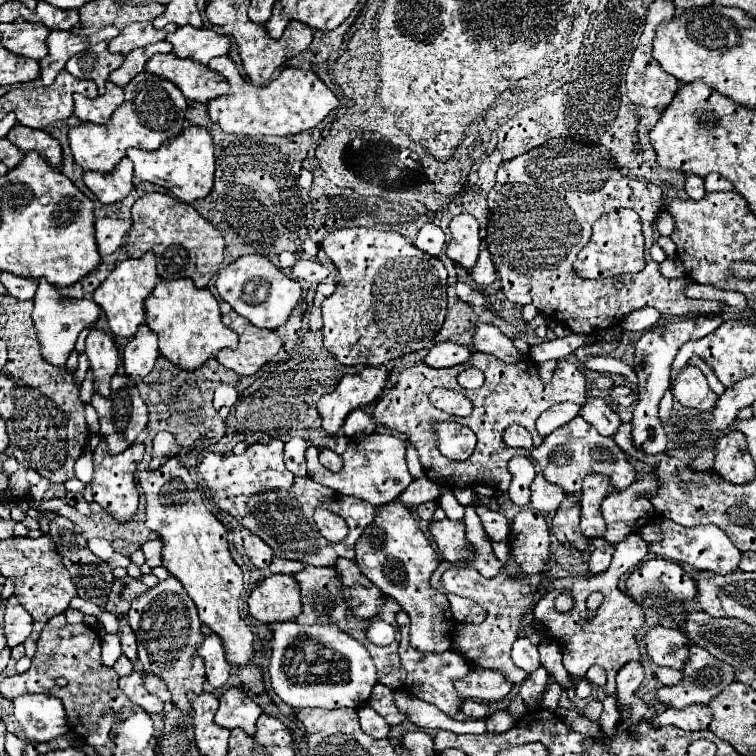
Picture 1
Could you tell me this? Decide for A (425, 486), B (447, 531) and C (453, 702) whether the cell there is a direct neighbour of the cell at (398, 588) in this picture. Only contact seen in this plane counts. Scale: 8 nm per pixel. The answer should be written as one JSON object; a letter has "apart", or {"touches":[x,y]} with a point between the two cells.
{"A":{"touches":[401,503]},"B":{"touches":[434,547]},"C":{"touches":[409,638]}}

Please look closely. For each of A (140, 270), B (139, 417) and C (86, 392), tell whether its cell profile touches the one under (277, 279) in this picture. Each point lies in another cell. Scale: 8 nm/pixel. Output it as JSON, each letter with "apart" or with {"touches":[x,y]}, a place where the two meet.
{"A":"apart","B":"apart","C":"apart"}

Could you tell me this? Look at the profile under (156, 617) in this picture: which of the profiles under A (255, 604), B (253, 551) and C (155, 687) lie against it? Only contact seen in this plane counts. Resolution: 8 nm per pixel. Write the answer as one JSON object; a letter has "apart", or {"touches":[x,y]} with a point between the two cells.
{"A":"apart","B":"apart","C":{"touches":[164,683]}}

